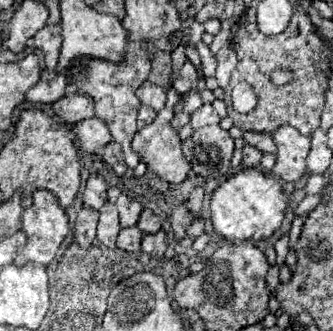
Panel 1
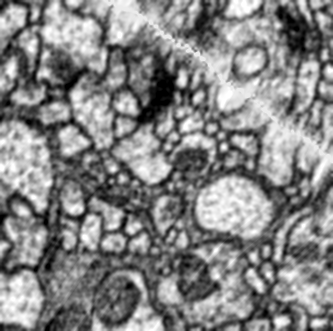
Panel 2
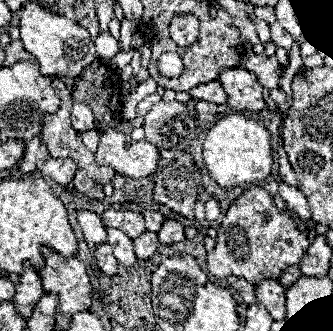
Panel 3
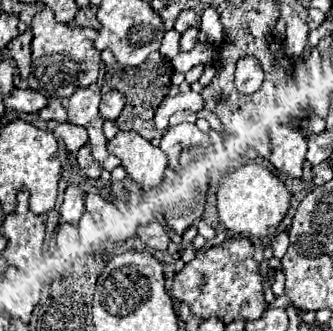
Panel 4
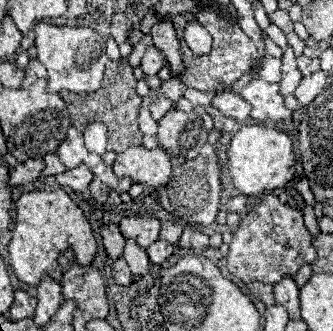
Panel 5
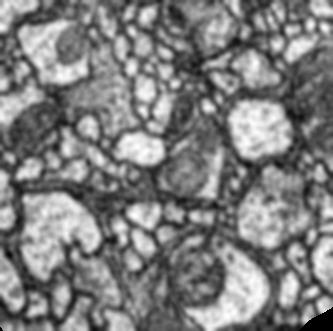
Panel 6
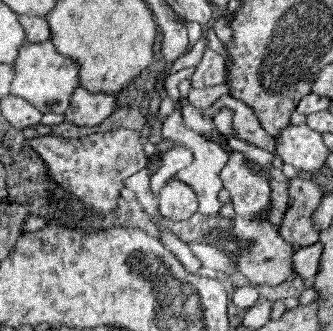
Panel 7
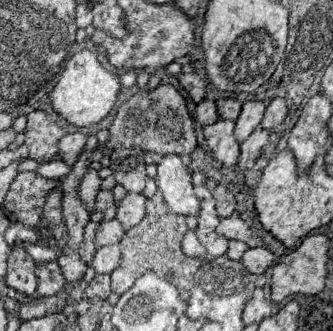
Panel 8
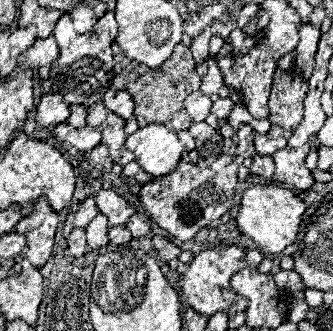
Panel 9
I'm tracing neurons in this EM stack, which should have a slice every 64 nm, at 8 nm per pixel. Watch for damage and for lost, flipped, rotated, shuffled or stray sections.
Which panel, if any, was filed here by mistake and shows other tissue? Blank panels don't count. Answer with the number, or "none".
7

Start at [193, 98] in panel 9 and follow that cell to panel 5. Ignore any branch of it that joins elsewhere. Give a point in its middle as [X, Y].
[160, 107]

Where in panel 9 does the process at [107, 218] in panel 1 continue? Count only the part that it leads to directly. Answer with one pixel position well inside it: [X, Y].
[97, 234]

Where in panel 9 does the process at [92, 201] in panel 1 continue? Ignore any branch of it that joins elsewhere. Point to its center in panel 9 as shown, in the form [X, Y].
[88, 209]

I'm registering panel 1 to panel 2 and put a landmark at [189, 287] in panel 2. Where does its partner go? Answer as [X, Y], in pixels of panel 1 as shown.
[211, 292]

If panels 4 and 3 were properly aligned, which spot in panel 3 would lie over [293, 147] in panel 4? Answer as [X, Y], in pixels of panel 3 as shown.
[250, 82]

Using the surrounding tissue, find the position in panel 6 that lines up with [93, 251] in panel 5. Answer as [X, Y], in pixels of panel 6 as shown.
[98, 242]

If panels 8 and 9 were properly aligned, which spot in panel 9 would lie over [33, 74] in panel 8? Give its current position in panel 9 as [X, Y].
[323, 217]

